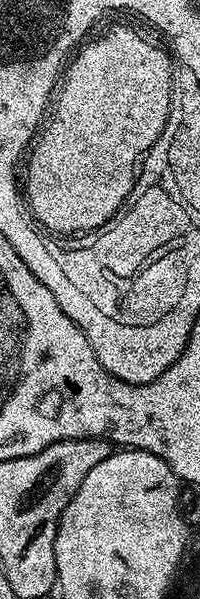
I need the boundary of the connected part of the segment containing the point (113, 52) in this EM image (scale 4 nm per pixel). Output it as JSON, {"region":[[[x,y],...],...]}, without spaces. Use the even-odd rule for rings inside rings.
{"region":[[[110,29],[107,31],[106,34],[103,35],[103,37],[98,37],[95,39],[95,41],[90,42],[89,41],[90,40],[87,40],[85,44],[83,44],[81,48],[79,48],[77,52],[75,52],[73,56],[69,58],[68,64],[65,66],[64,72],[60,78],[60,88],[57,90],[56,100],[53,102],[52,105],[52,113],[54,109],[54,118],[52,118],[51,121],[49,118],[49,120],[45,122],[44,128],[41,130],[40,136],[37,138],[37,140],[33,142],[32,148],[29,150],[28,160],[25,162],[25,165],[27,164],[26,181],[24,177],[25,204],[28,206],[29,212],[32,214],[35,222],[37,222],[37,224],[41,226],[43,230],[49,231],[51,234],[54,235],[62,235],[58,233],[90,233],[90,232],[91,232],[90,234],[93,234],[95,231],[101,230],[103,226],[113,221],[114,218],[118,216],[118,210],[121,209],[122,205],[128,199],[128,195],[132,191],[132,187],[134,186],[136,180],[136,174],[140,168],[140,162],[142,158],[146,156],[146,153],[149,151],[149,149],[151,149],[152,146],[154,146],[154,144],[156,143],[156,139],[159,137],[159,135],[164,131],[164,127],[166,126],[166,120],[168,119],[168,111],[170,110],[170,86],[172,84],[172,57],[171,54],[167,52],[165,48],[162,48],[163,50],[157,49],[157,47],[154,46],[152,42],[145,41],[145,39],[142,38],[141,35],[138,34],[137,31],[134,29]]]}

